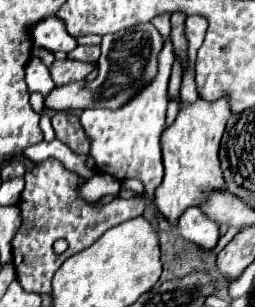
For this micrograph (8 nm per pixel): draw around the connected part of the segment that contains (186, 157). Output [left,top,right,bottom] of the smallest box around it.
[157,97,231,219]

